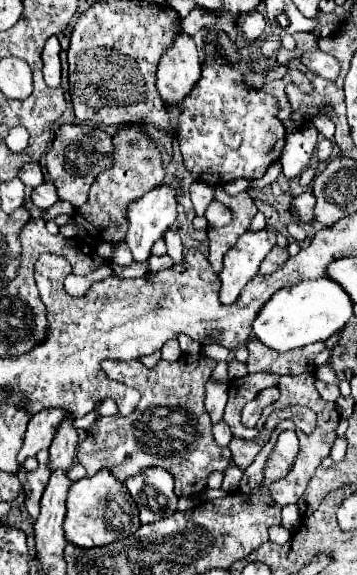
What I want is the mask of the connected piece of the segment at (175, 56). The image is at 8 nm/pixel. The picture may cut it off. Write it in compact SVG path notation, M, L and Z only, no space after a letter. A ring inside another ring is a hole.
M179 33L157 65L157 93L167 105L183 101L201 79L201 59L193 37Z

